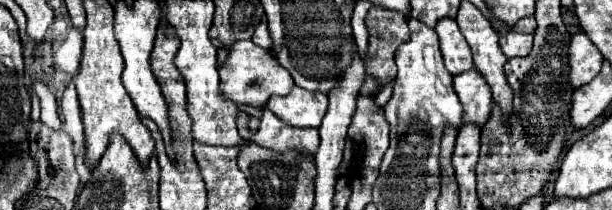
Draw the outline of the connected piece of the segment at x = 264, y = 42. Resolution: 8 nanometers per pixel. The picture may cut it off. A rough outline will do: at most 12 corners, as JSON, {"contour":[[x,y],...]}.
{"contour":[[260,22],[252,42],[270,48],[272,40],[268,34],[268,24]]}

